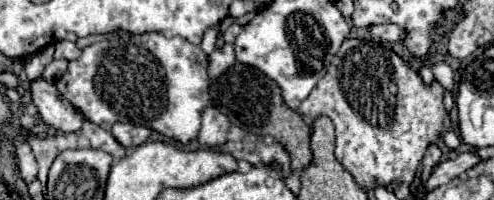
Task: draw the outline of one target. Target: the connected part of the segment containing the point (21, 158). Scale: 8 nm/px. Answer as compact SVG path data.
M19 144L17 146L17 162L19 162L19 170L21 170L21 178L29 184L37 178L37 162L35 156L31 152L31 148L27 144Z

